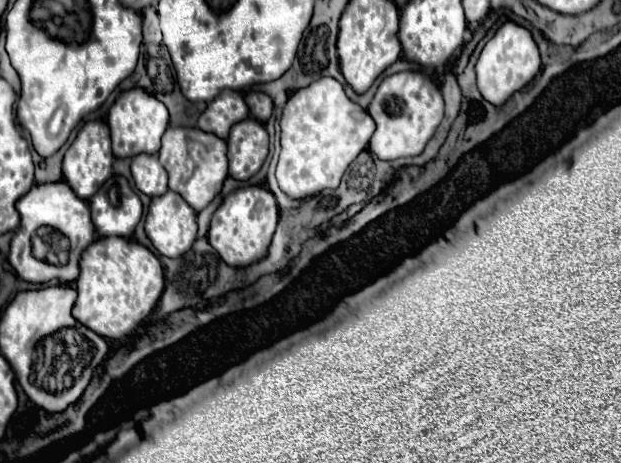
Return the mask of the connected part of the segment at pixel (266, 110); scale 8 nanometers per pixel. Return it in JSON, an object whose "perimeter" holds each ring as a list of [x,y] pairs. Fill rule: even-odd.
{"perimeter":[[[249,91],[245,95],[245,101],[249,105],[249,113],[257,119],[257,121],[267,121],[271,117],[271,111],[273,111],[273,101],[269,95],[265,93],[257,93],[257,91]]]}

